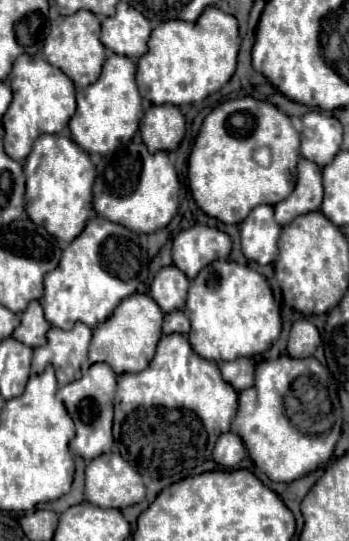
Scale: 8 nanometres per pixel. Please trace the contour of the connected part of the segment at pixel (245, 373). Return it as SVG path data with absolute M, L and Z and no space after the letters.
M248 357L220 363L220 371L226 383L230 383L236 391L248 389L254 383L254 361Z

